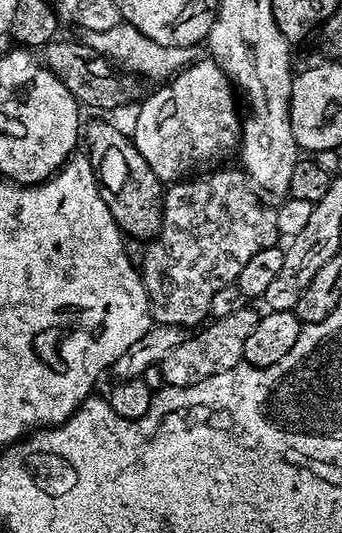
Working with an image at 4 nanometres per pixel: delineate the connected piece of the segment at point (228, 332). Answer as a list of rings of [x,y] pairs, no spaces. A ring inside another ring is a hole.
[[[247,306],[236,310],[236,314],[228,314],[228,318],[211,319],[195,331],[199,331],[195,336],[194,333],[187,335],[186,340],[180,342],[180,346],[172,346],[168,358],[162,360],[160,371],[163,381],[178,386],[195,384],[204,378],[212,378],[212,374],[224,374],[224,370],[232,370],[232,366],[243,363],[244,342],[248,342],[248,334],[256,330],[259,315],[259,309]]]

